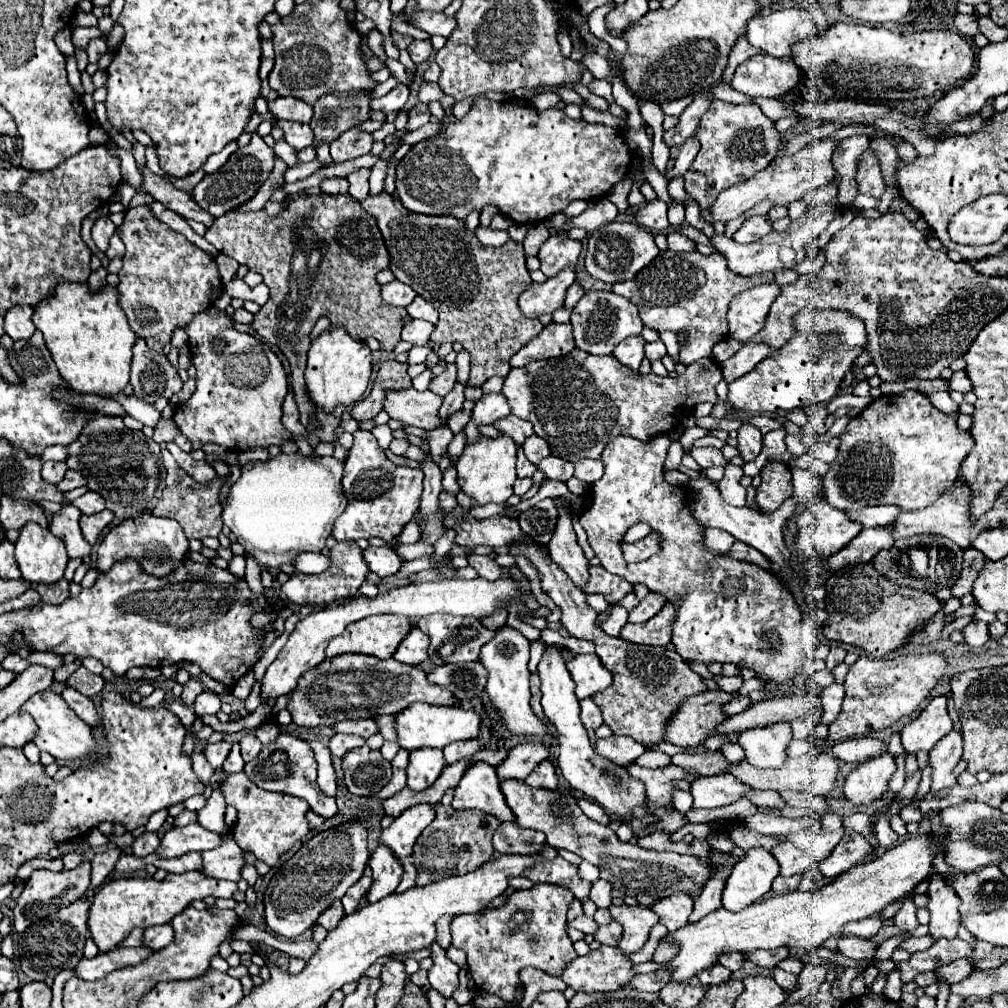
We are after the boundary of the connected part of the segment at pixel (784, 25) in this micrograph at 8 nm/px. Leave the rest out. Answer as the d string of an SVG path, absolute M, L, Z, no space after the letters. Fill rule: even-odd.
M782 9L758 15L748 23L748 41L752 47L772 57L792 61L792 47L816 33L812 15L806 9Z

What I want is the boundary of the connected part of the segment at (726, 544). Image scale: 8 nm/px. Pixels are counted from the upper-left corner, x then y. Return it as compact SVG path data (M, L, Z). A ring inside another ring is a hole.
M706 529L704 543L714 551L730 551L730 545L734 545L734 537L722 529Z

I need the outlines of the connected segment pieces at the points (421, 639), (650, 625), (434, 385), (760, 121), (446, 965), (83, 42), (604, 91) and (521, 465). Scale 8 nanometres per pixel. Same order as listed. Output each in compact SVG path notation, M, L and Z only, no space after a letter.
M414 625L414 631L410 631L410 635L406 635L406 639L402 639L402 643L398 645L394 659L400 661L400 663L406 663L406 665L420 665L422 661L426 661L428 659L426 633L422 633Z
M666 603L666 607L654 615L646 623L626 623L620 631L620 637L630 643L640 643L640 645L668 645L670 643L670 625L674 621L674 607Z
M452 363L452 365L446 365L444 367L444 373L442 375L438 375L438 377L434 377L432 381L430 381L430 391L434 391L436 395L446 395L450 389L452 389L452 385L454 385L454 381L456 381L456 363Z
M714 99L710 111L702 115L698 131L694 135L700 141L698 159L694 159L686 173L686 193L700 203L706 211L718 193L734 183L754 177L760 169L770 165L778 155L782 135L774 129L774 123L760 111L758 105L734 105Z
M434 941L432 945L432 959L434 959L434 965L432 965L432 969L428 971L428 981L430 981L430 985L436 989L436 991L440 991L446 999L450 999L452 997L452 993L454 993L454 989L458 987L458 965L456 963L452 963L448 957L446 957L446 953L444 953L444 949Z
M76 27L74 33L72 33L72 41L74 41L74 47L86 47L90 39L94 37L102 37L102 31L100 27Z
M594 79L594 81L588 85L588 89L590 89L592 93L604 97L608 103L614 103L614 97L612 97L612 91L610 91L608 81L598 81L598 79Z
M518 447L518 477L532 477L534 471L536 471L536 465L530 463L522 447Z

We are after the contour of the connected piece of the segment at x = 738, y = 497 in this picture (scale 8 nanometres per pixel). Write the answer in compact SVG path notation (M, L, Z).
M726 463L724 469L726 469L724 477L718 481L718 489L722 493L722 499L728 505L736 505L736 507L746 505L746 489L740 485L740 479L744 475L742 473L742 467L740 465Z

